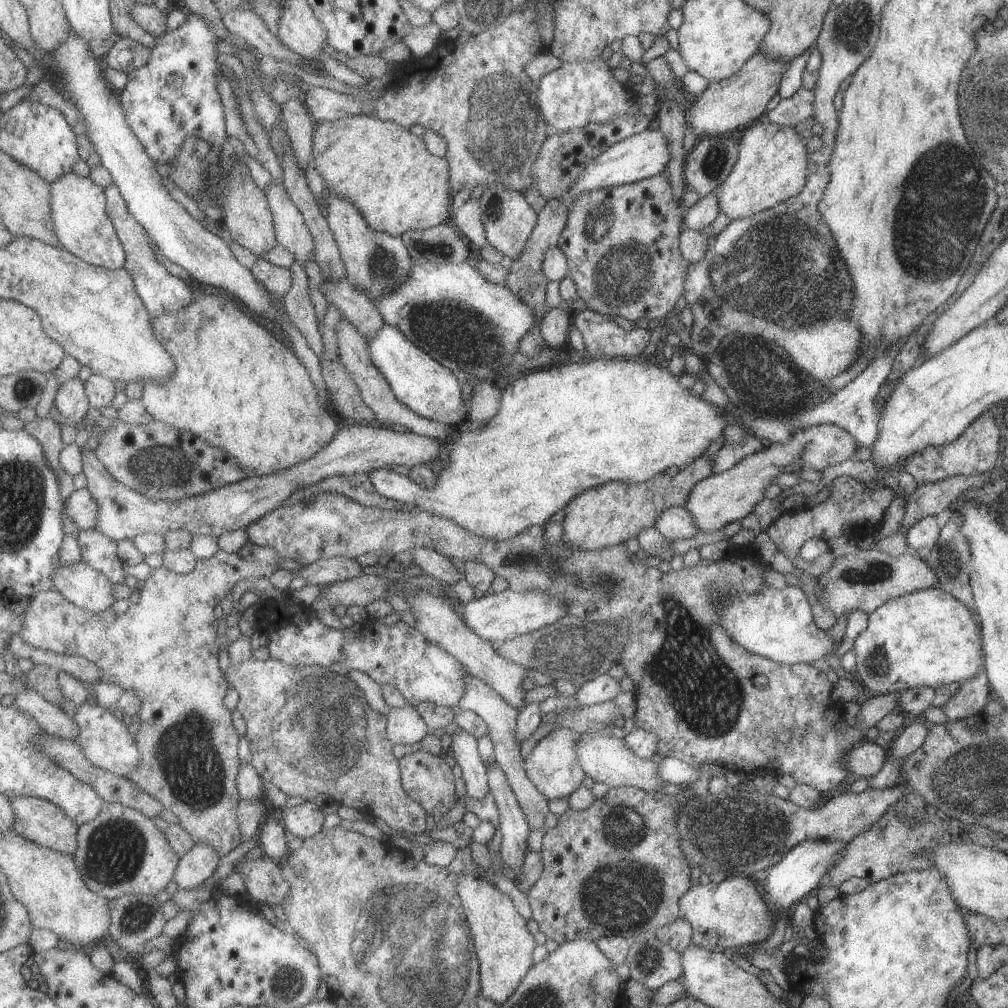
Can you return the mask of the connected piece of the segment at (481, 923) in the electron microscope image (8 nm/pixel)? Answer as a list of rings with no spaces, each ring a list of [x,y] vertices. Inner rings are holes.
[[[477,874],[460,875],[457,878],[457,893],[479,958],[481,993],[501,1005],[512,996],[532,968],[532,951],[537,946],[536,940],[526,927],[527,920],[516,911],[512,899]]]

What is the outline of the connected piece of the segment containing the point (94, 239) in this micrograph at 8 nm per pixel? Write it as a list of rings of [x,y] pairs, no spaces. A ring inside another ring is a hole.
[[[71,172],[53,184],[53,207],[60,238],[65,248],[76,256],[112,270],[127,266],[127,249],[119,238],[119,230],[109,213],[107,190],[94,180]]]

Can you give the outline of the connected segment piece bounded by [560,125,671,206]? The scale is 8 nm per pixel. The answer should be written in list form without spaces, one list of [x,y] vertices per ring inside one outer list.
[[[653,125],[642,132],[622,139],[614,146],[607,148],[600,156],[597,156],[571,186],[569,194],[566,197],[561,197],[560,200],[570,206],[575,198],[583,192],[620,186],[647,179],[660,173],[665,174],[670,159],[668,139],[660,129]]]

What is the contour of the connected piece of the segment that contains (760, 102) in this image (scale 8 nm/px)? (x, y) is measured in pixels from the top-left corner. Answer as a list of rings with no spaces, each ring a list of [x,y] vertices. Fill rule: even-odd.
[[[758,51],[751,56],[736,74],[727,79],[712,81],[710,86],[697,98],[693,98],[693,105],[686,111],[687,123],[690,123],[697,136],[729,135],[738,126],[744,126],[752,120],[761,120],[766,115],[766,105],[778,93],[780,80],[789,65],[784,59],[775,59]]]

